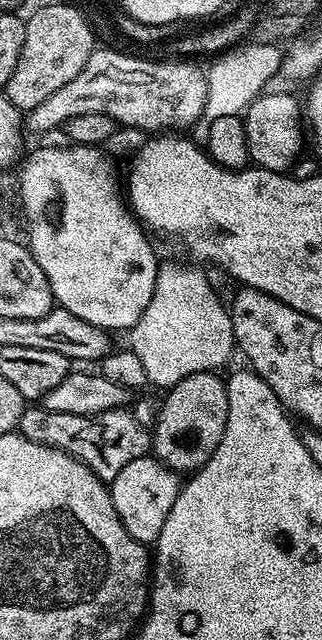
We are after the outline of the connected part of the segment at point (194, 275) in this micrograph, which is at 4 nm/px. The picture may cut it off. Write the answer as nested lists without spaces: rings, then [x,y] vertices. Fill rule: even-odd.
[[[164,262],[159,268],[159,276],[155,282],[155,288],[153,289],[153,297],[149,301],[149,305],[145,309],[145,313],[141,313],[141,317],[135,323],[135,326],[130,328],[129,336],[131,335],[131,343],[129,343],[129,349],[133,353],[137,353],[137,357],[141,357],[141,365],[145,365],[145,373],[147,374],[148,384],[163,387],[162,389],[170,389],[177,381],[181,381],[185,377],[189,377],[195,373],[201,373],[202,371],[218,372],[219,367],[223,367],[227,363],[227,339],[229,343],[229,311],[219,300],[217,292],[211,288],[211,283],[207,280],[207,275],[202,271],[204,268],[199,265],[191,265],[195,267],[182,267],[179,263],[166,263]]]

